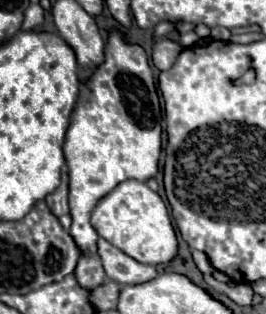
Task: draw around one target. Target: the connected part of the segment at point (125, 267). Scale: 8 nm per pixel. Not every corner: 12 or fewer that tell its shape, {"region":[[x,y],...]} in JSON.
{"region":[[105,238],[97,240],[107,278],[133,286],[157,278]]}

